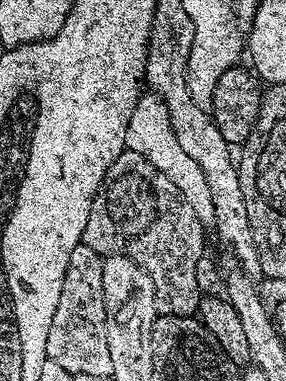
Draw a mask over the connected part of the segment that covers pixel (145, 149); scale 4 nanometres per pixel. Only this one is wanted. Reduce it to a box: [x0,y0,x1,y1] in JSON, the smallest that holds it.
[125,92,216,228]

